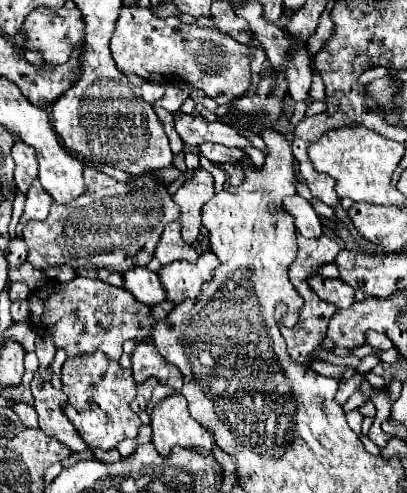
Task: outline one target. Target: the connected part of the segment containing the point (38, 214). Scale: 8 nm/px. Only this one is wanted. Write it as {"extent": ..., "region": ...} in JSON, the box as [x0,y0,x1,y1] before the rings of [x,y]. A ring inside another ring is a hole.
{"extent":[16,182,52,238],"region":[[[40,182],[32,184],[32,188],[28,190],[28,200],[26,200],[26,210],[22,214],[22,218],[16,227],[16,233],[23,238],[22,226],[28,220],[44,221],[47,218],[50,207],[52,206],[52,198],[48,196],[48,192],[44,192],[44,188],[40,186]]]}

